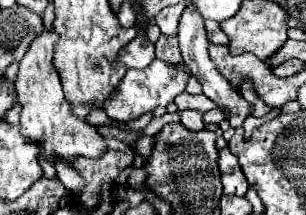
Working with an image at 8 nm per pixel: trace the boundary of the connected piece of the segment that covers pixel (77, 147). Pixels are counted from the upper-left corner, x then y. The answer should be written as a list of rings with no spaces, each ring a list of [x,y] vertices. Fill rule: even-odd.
[[[44,31],[36,41],[32,41],[24,59],[20,61],[20,71],[16,79],[16,93],[22,105],[20,111],[20,135],[36,143],[48,163],[56,163],[58,159],[72,165],[76,157],[100,157],[108,151],[106,141],[96,131],[96,127],[74,119],[72,105],[64,99],[60,75],[52,65],[56,31]]]

